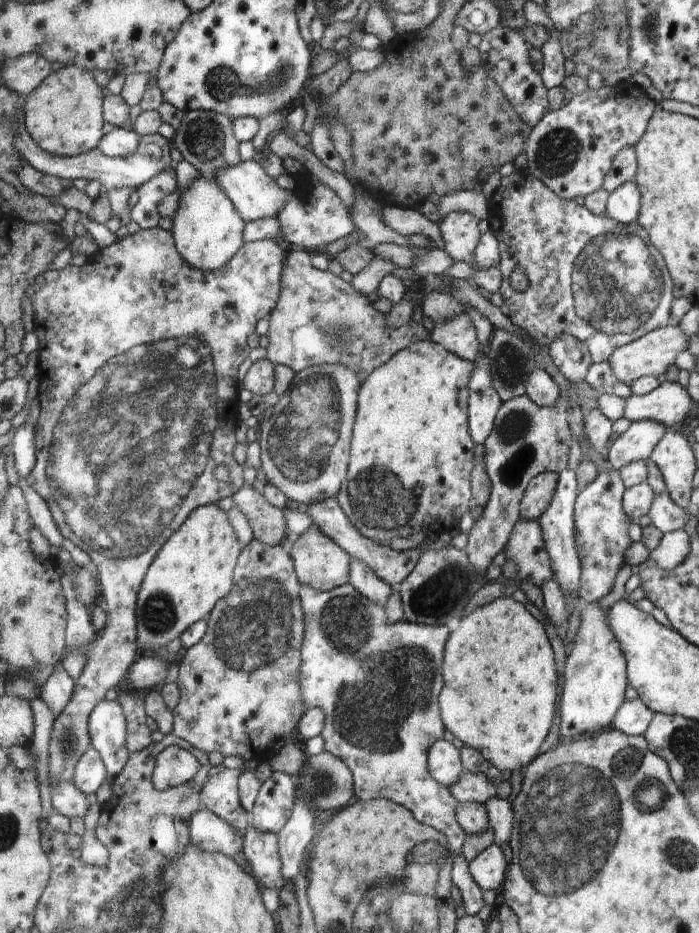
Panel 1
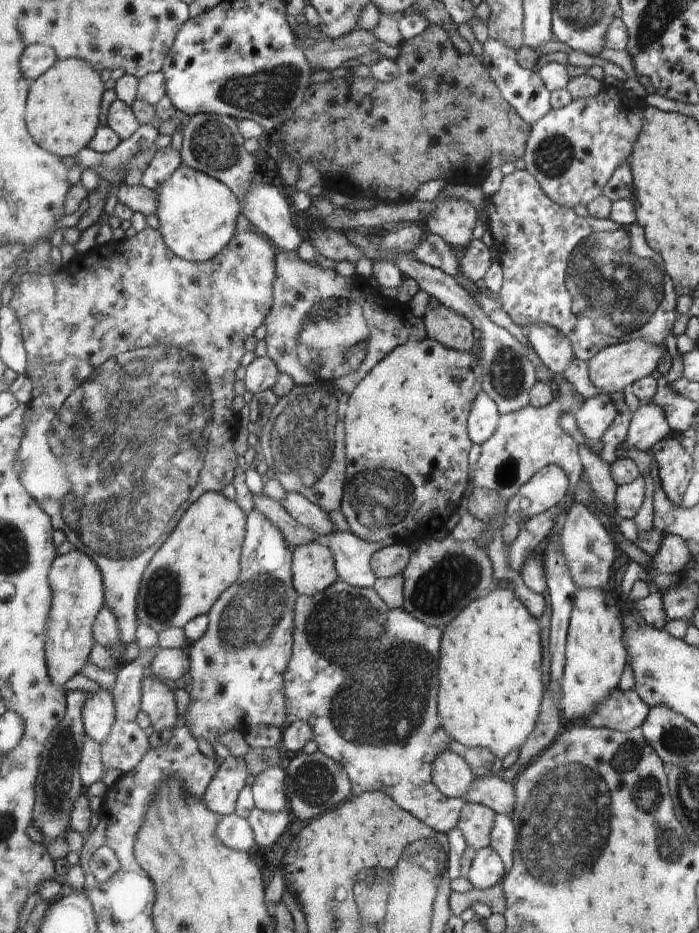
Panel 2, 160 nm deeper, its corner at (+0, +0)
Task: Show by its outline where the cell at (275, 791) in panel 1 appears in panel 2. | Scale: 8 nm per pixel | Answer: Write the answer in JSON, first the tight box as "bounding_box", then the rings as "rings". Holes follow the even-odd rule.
{"bounding_box":[251,765,288,813],"rings":[[[278,765],[268,767],[255,776],[251,788],[259,811],[275,813],[288,807],[284,781],[285,770]]]}

